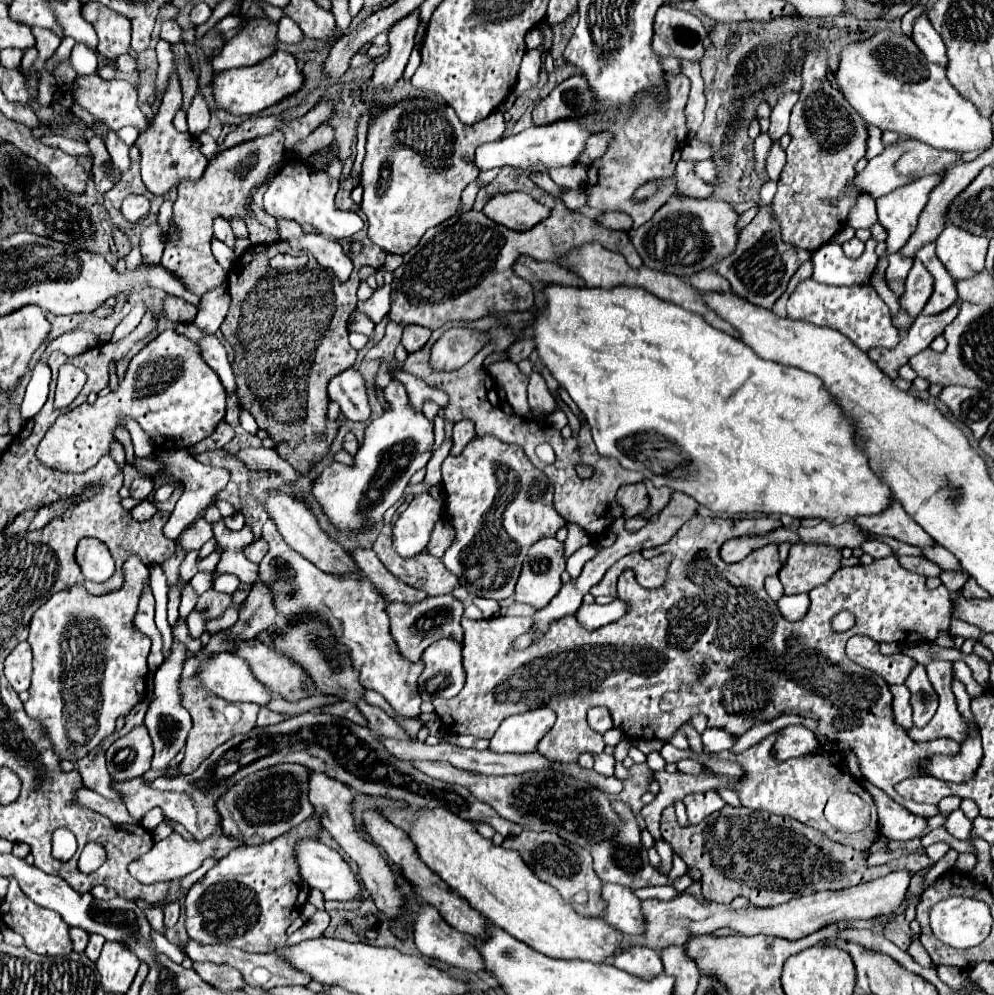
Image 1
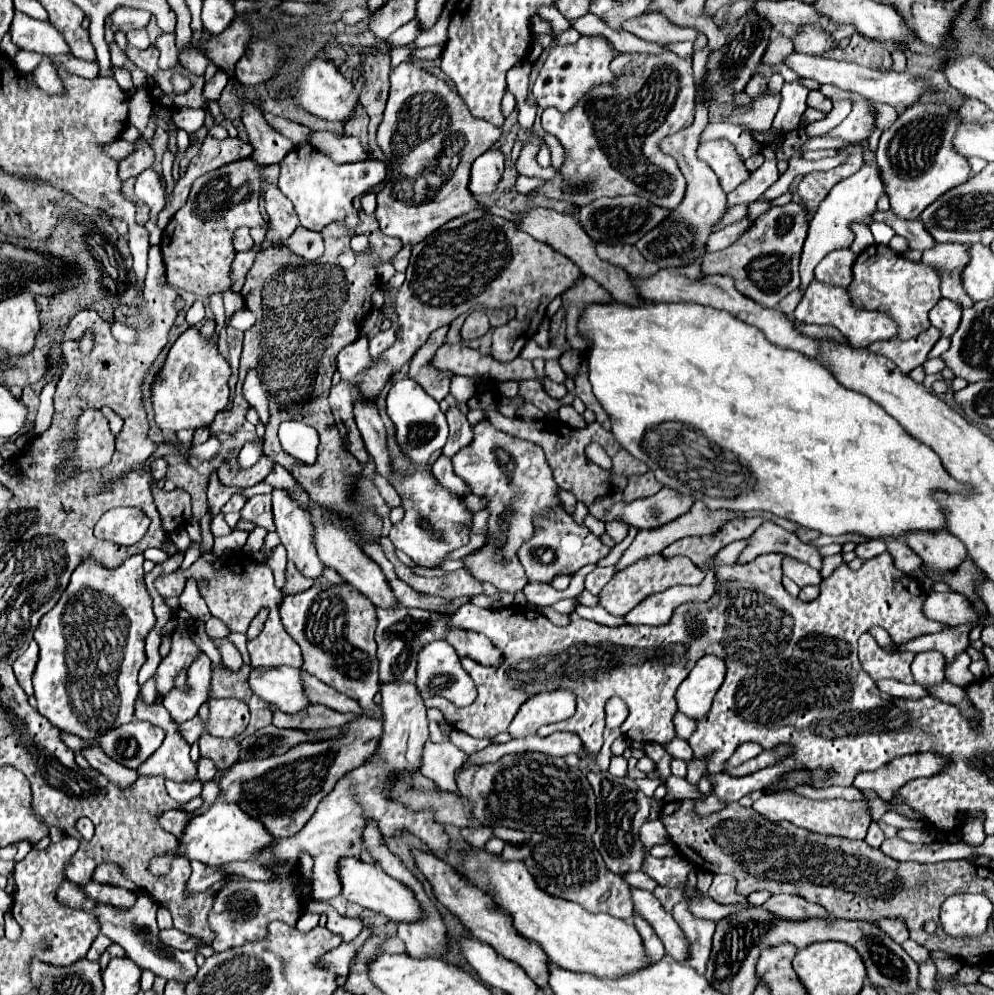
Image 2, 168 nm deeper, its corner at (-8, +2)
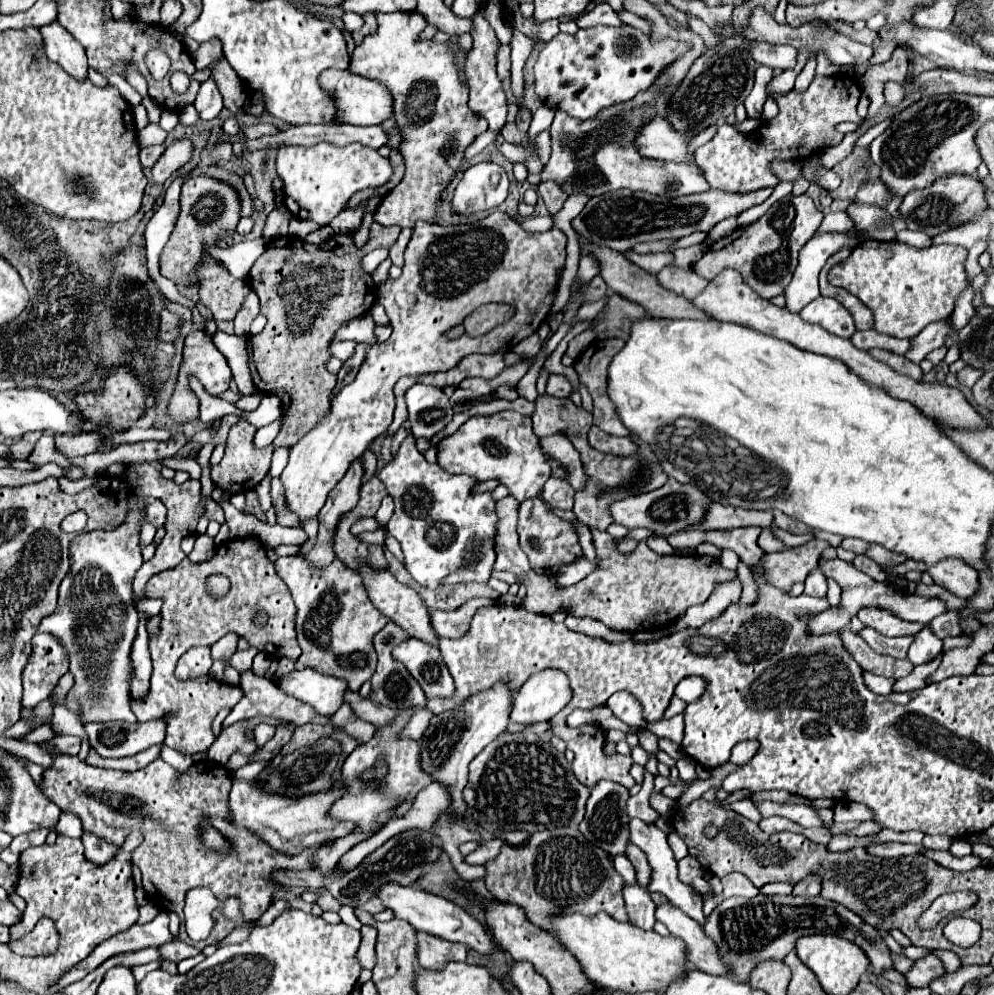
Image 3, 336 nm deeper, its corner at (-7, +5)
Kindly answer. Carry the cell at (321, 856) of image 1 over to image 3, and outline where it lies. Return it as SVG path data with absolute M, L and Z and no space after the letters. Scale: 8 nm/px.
M384 883L378 889L376 897L382 901L382 905L386 909L394 911L396 919L408 921L412 927L416 927L416 931L426 931L430 935L438 935L448 941L464 943L464 945L476 949L478 953L490 953L494 947L492 937L486 933L486 929L474 917L470 917L462 907L458 907L456 903L452 903L440 895L432 895L432 893L414 889L414 887L402 887L396 883Z

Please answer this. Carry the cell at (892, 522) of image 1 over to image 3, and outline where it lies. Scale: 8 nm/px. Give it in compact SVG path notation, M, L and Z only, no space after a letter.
M942 559L942 563L934 563L934 567L926 565L926 573L936 585L946 587L960 599L968 599L978 587L978 573L974 567L966 567L962 559Z

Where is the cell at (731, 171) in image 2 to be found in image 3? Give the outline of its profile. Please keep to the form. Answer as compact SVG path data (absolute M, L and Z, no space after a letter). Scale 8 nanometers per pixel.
M816 75L808 91L786 95L774 95L780 113L776 119L762 123L752 133L738 133L730 125L720 125L712 141L696 149L696 163L704 169L706 181L712 189L720 191L758 191L764 187L774 187L778 177L768 169L772 159L802 159L824 147L824 143L838 145L842 133L834 131L834 125L840 121L860 123L856 115L856 105L860 99L860 85L848 77L824 77Z

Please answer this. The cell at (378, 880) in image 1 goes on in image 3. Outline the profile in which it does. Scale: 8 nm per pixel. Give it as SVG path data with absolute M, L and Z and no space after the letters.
M418 931L418 951L416 951L416 959L420 963L420 967L430 967L430 969L440 969L442 965L450 963L450 961L464 961L466 959L466 945L454 943L454 941L446 941L442 937L436 935L428 935Z

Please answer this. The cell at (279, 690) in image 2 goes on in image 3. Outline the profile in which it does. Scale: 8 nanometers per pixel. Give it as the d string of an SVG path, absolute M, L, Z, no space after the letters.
M294 669L290 675L278 679L276 687L302 703L310 703L310 707L320 711L320 715L334 715L342 705L344 691L348 689L346 681L320 675L314 669Z

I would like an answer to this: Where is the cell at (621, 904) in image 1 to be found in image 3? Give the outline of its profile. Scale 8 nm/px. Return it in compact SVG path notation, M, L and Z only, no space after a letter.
M670 903L656 905L656 919L664 923L674 937L684 941L688 963L710 975L728 975L728 969L720 961L714 941L704 933L698 923L694 923L694 919L674 909L674 905Z

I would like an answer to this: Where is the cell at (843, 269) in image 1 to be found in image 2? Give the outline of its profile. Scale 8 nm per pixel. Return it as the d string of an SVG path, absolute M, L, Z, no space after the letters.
M871 222L869 228L871 228L877 244L889 244L889 240L895 236L895 230L883 222Z

